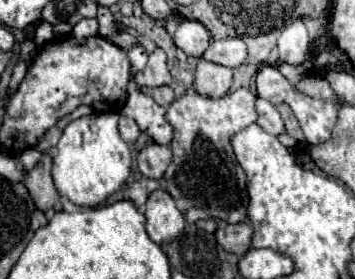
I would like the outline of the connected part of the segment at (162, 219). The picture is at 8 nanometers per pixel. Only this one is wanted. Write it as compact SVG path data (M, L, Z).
M157 189L149 195L145 217L147 235L157 245L167 245L175 241L185 229L185 219L177 209L173 197L165 189Z

